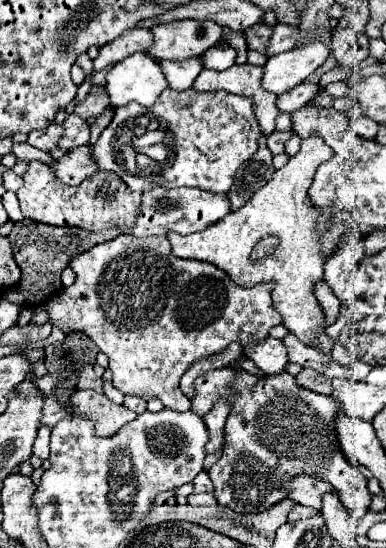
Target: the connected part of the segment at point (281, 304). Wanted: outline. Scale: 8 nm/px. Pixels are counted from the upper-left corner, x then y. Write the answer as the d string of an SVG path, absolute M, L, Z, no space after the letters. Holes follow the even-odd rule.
M311 136L301 142L301 150L287 160L287 164L275 170L273 178L255 192L255 196L237 212L231 212L211 228L193 232L189 236L167 234L173 254L179 258L203 260L223 268L237 284L255 286L259 282L273 284L273 306L283 316L283 326L295 334L303 344L315 342L315 332L323 328L325 314L315 298L315 282L323 278L325 258L319 252L319 232L315 232L315 220L319 212L311 208L307 200L307 188L315 176L319 164L329 160L333 152L319 136ZM263 236L279 236L281 244L275 254L251 262L251 252Z

